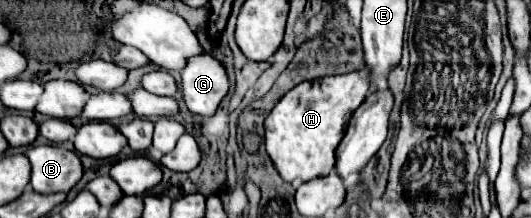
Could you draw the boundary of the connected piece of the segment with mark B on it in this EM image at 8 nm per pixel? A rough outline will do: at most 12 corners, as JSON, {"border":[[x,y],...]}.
{"border":[[29,146],[31,188],[69,192],[83,174],[77,152]]}

